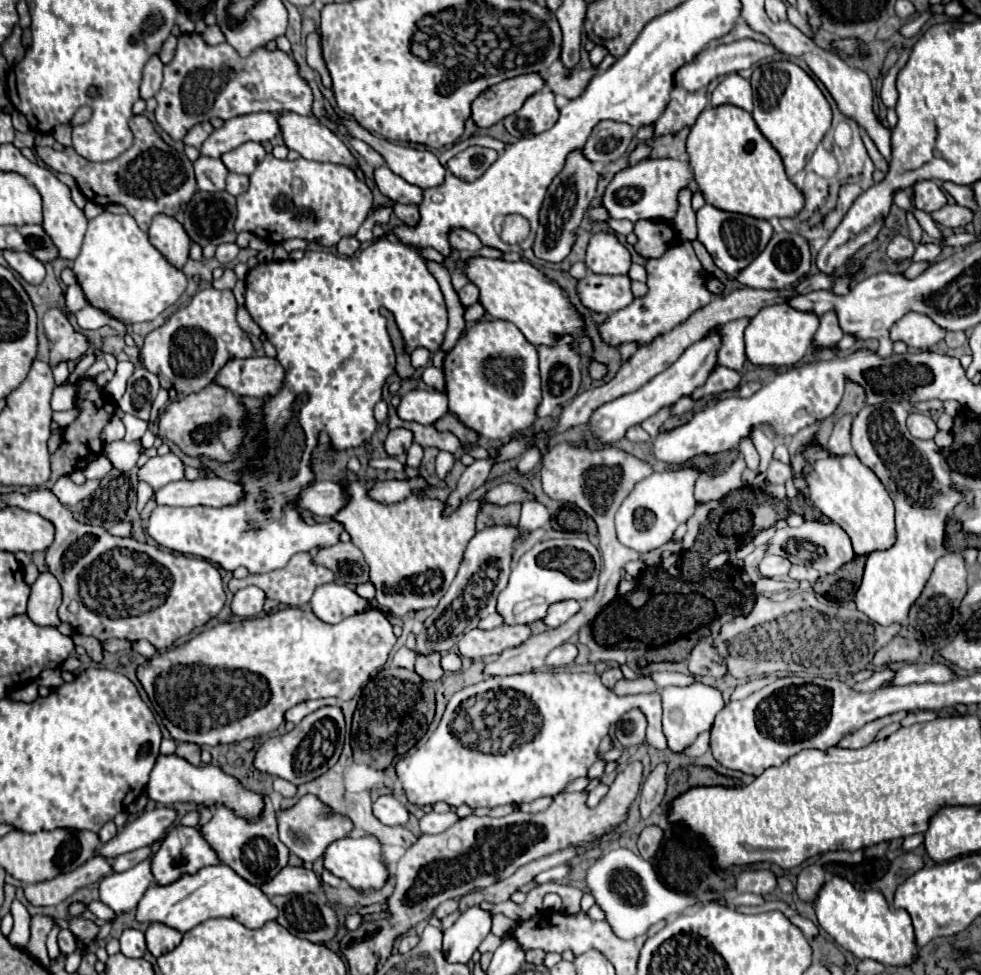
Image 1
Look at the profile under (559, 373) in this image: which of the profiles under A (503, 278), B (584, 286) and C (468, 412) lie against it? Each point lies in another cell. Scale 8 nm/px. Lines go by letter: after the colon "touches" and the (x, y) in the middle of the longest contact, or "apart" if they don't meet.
A: touches (571, 342)
B: apart
C: touches (540, 382)

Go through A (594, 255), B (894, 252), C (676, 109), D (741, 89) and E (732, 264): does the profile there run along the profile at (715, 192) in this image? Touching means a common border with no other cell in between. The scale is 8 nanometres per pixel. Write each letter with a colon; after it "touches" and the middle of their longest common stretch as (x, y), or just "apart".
A: apart
B: apart
C: touches (698, 116)
D: touches (731, 104)
E: touches (735, 212)

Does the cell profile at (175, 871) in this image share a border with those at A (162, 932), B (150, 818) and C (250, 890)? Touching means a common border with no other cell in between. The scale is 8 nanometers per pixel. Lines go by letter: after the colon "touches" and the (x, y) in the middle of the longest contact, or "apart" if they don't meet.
A: apart
B: touches (167, 831)
C: touches (187, 875)

